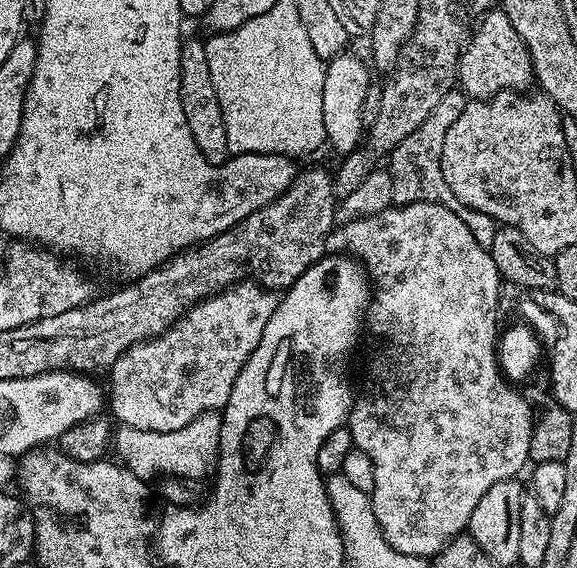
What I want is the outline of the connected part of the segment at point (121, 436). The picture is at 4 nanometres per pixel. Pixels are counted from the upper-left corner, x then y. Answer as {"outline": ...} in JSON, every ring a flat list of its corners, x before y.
{"outline":[[206,411,185,425,185,429,169,433,153,433,119,425,113,431,113,451,119,454,118,462,128,467,138,479,151,481,151,478,154,480,156,477,176,475,203,481,217,466,222,424,223,420,216,412]]}

